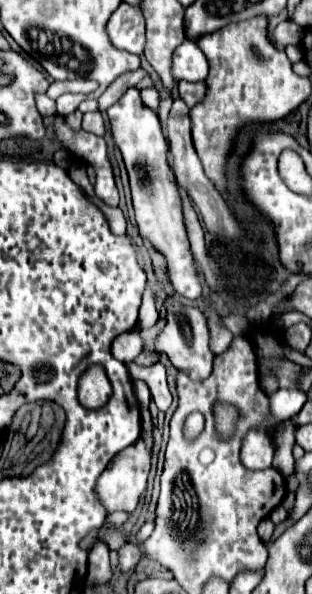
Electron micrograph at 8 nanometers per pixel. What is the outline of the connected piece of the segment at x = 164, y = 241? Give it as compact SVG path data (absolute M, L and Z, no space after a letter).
M128 88L126 94L106 110L106 114L110 120L114 142L122 152L130 176L132 204L140 236L148 240L156 250L160 250L160 254L166 256L174 290L188 300L197 300L202 294L202 286L196 276L194 258L190 252L190 242L182 218L182 202L174 184L174 174L166 162L168 142L162 134L158 114L142 104L138 88Z

